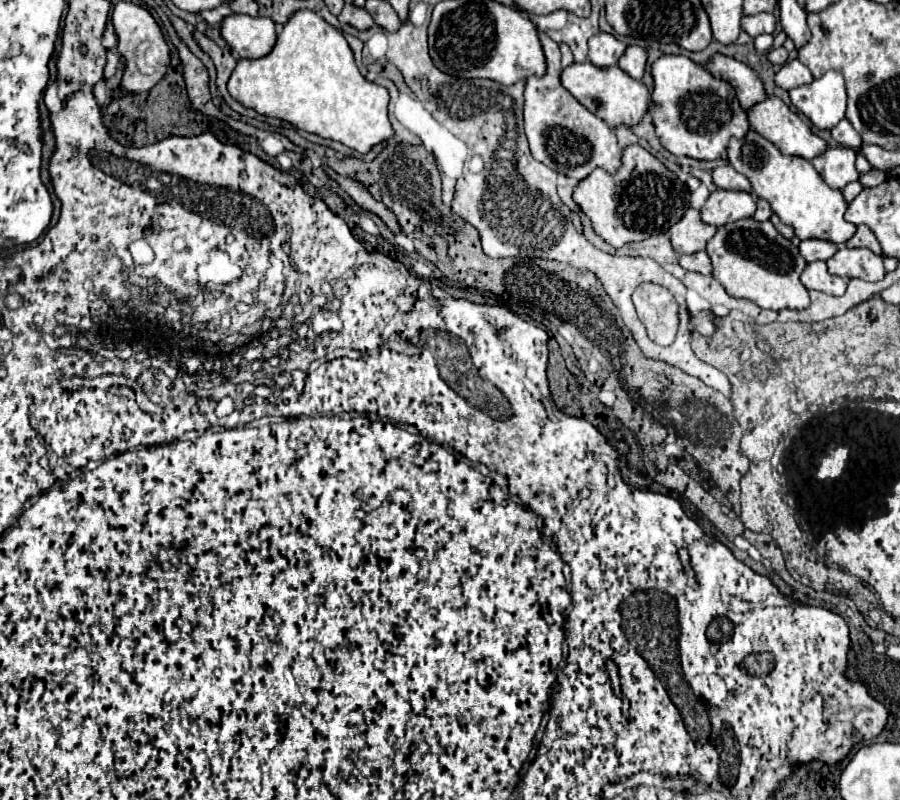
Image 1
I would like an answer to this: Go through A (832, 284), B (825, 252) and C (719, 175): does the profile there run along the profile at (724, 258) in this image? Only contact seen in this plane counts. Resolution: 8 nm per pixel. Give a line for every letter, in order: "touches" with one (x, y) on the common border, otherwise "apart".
A: touches (800, 278)
B: touches (801, 255)
C: apart

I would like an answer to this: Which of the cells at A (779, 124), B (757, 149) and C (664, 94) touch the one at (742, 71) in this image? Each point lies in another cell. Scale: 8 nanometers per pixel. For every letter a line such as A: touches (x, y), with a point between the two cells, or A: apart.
A: touches (756, 102)
B: apart
C: touches (728, 83)

